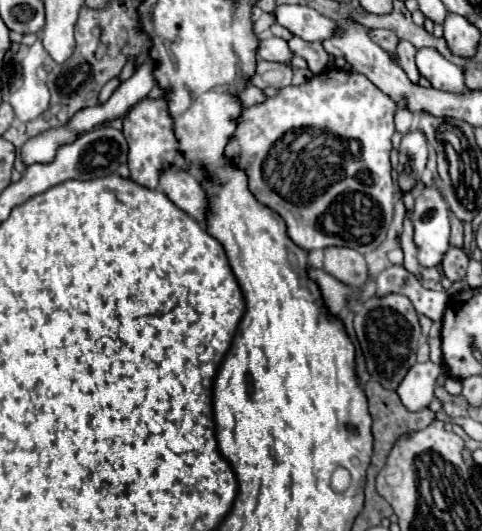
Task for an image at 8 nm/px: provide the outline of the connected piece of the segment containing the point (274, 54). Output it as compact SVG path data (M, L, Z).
M268 37L268 39L258 39L258 49L256 57L266 59L266 61L278 61L278 63L292 63L298 69L306 69L307 63L302 57L290 55L290 49L286 47L284 39L278 37Z

